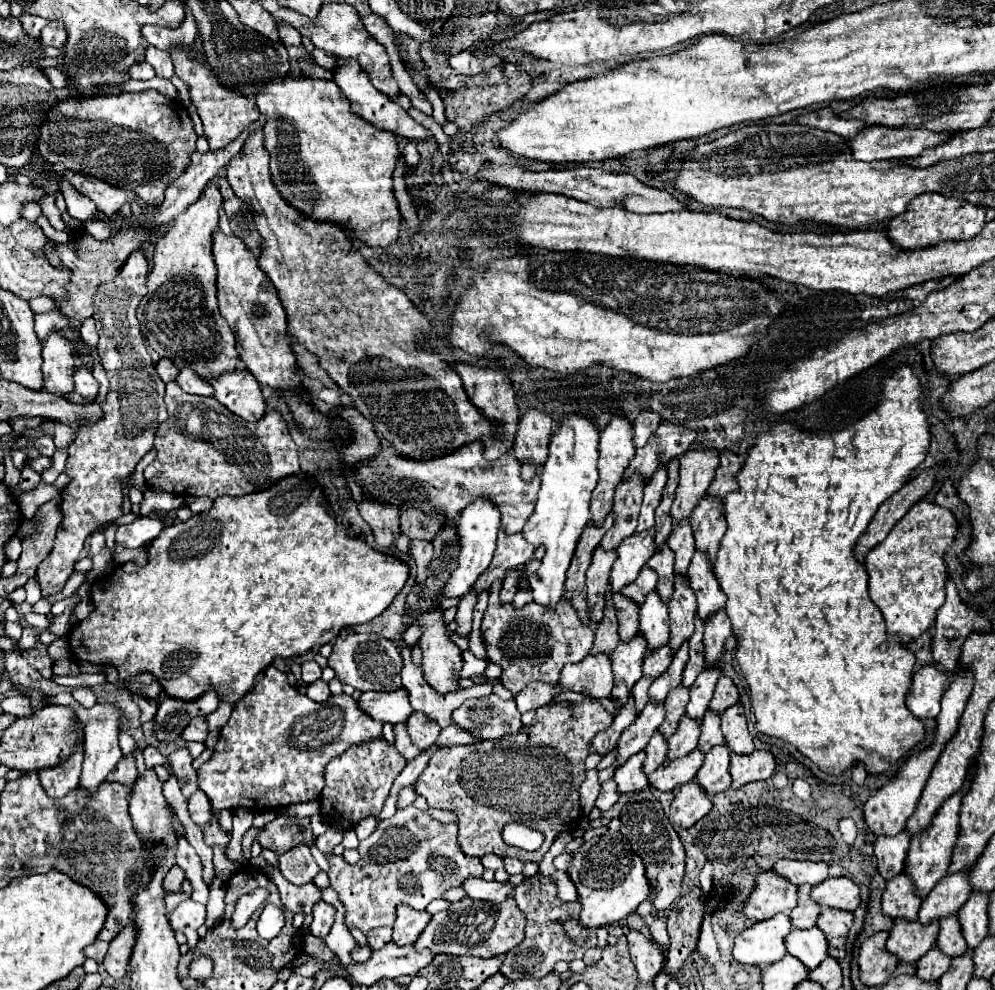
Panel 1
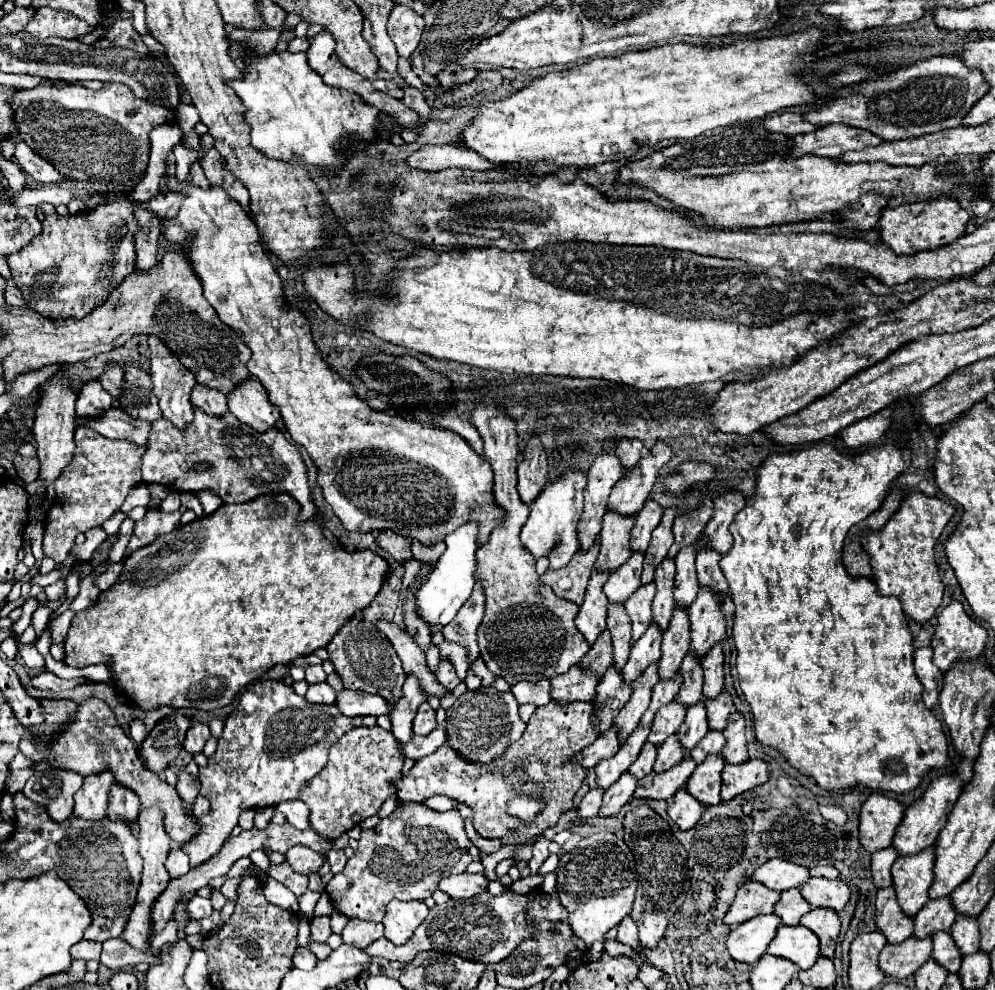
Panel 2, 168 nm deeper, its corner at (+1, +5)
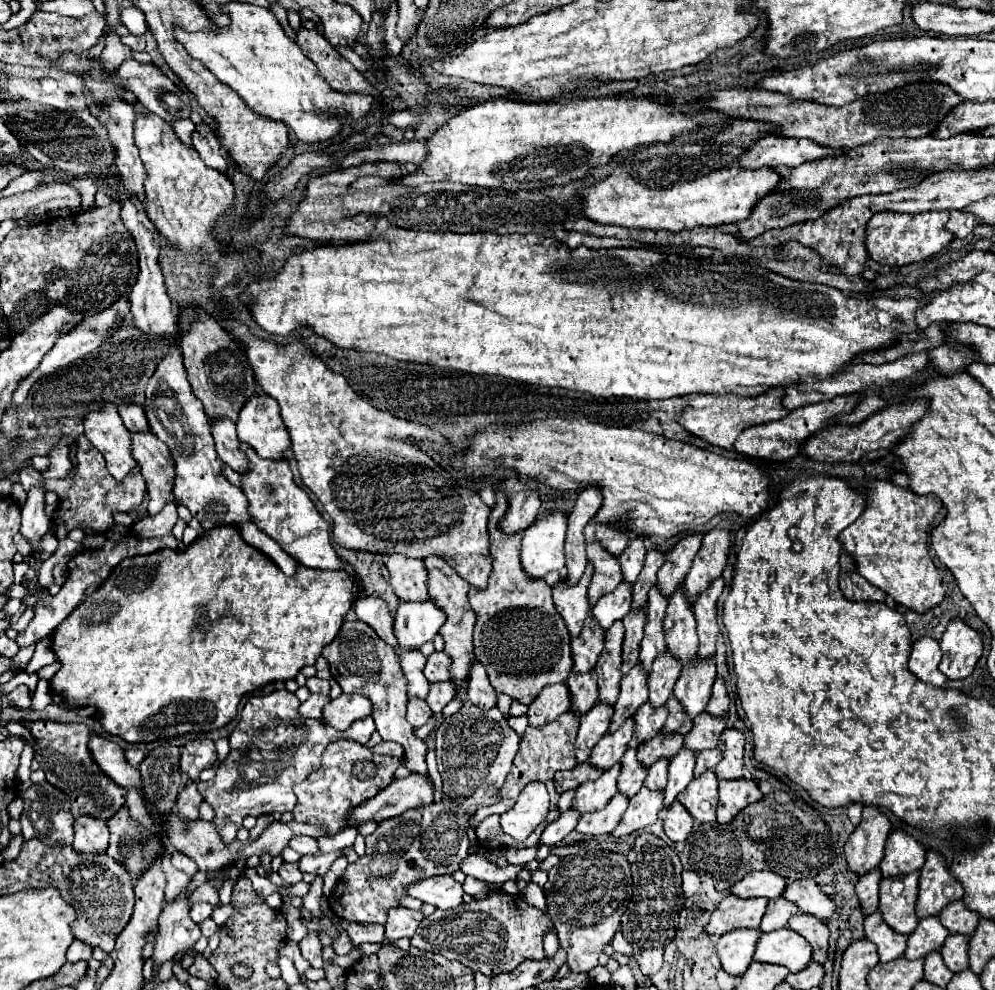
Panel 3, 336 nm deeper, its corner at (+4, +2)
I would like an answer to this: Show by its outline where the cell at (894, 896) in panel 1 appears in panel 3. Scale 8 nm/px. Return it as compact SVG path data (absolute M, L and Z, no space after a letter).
M879 912L865 918L863 926L865 926L865 938L879 948L879 958L883 964L903 956L907 946L907 936L889 930L889 926L885 926L885 922L881 920Z

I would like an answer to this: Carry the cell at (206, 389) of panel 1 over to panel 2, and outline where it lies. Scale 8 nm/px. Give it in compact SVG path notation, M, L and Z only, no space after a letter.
M196 385L192 389L192 403L210 415L224 415L224 411L228 411L226 395L204 385Z

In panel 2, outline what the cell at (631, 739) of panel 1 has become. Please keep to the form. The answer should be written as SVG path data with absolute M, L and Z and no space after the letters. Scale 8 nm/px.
M638 725L636 731L620 745L620 749L612 757L602 759L594 767L596 775L598 775L598 787L602 787L606 791L624 771L628 771L628 767L636 761L636 755L640 753L648 735L650 735L650 727Z

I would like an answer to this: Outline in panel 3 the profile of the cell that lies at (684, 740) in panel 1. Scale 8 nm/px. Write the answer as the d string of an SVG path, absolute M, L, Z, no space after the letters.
M661 758L661 762L655 762L645 778L645 786L649 790L665 790L667 784L667 766L669 762L665 762L665 758Z

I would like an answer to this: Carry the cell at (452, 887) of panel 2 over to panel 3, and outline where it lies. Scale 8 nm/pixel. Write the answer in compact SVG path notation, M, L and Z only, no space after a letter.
M445 874L419 880L407 886L407 894L425 904L433 904L441 910L451 910L461 904L463 888L453 880L452 875Z

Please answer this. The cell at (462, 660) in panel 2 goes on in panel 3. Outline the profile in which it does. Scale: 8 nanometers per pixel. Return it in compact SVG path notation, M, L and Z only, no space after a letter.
M433 652L429 656L429 660L427 660L425 676L427 676L429 684L437 684L437 682L449 680L449 656L443 654L443 652Z

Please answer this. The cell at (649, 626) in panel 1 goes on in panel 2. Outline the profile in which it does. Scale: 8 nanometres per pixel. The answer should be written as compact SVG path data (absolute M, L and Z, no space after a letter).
M652 621L646 629L646 633L632 645L630 651L630 659L626 663L624 671L624 679L628 681L636 681L640 671L644 671L644 667L648 667L648 663L654 663L660 659L662 655L662 631L660 627Z

